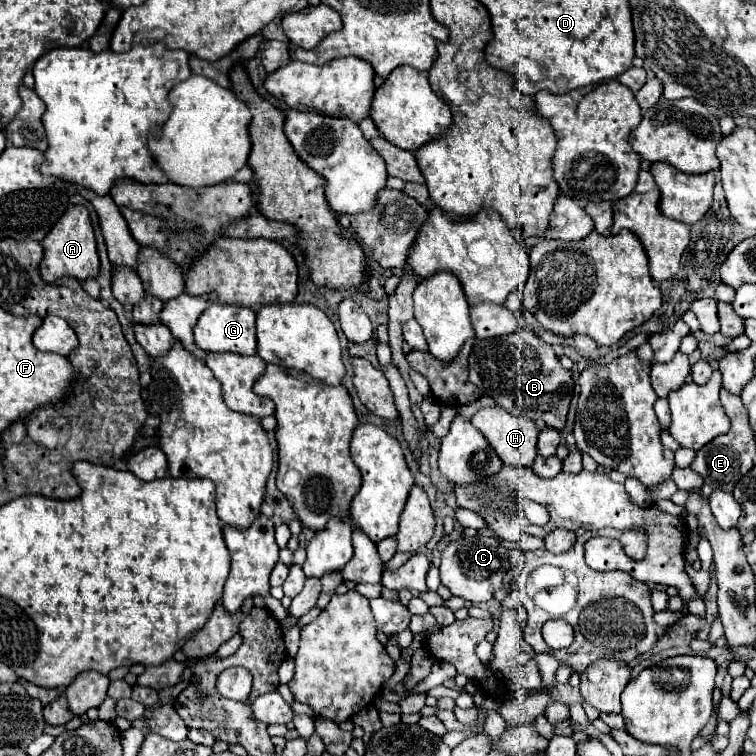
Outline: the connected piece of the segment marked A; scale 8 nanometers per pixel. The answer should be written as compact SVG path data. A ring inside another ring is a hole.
M84 205L70 207L58 219L56 227L52 227L52 231L46 235L42 247L44 247L44 261L40 265L40 271L42 271L42 279L50 285L56 285L64 277L74 277L78 281L86 281L86 279L96 277L100 271L96 237L94 237L88 209Z

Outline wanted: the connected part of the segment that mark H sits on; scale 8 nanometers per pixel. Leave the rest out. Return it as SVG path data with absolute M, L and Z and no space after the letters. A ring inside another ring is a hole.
M484 407L472 417L472 425L476 425L476 429L480 429L480 433L486 437L486 441L494 447L494 451L506 465L524 467L524 465L534 463L534 459L538 455L538 451L536 451L538 429L536 429L534 421L530 421L526 417L516 417L502 407Z

